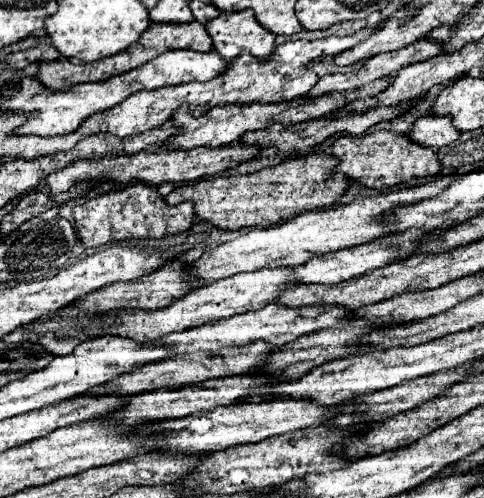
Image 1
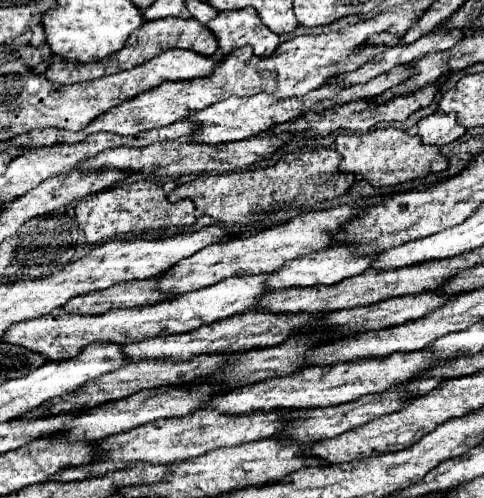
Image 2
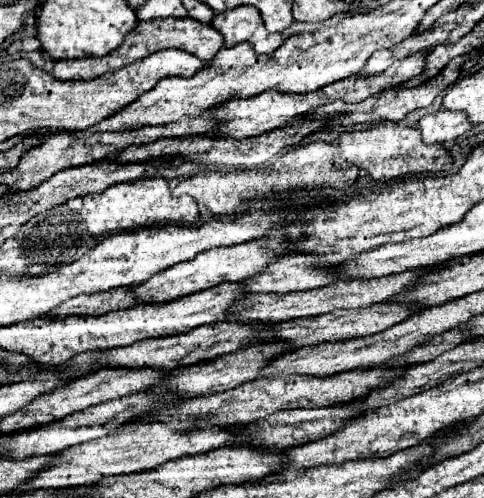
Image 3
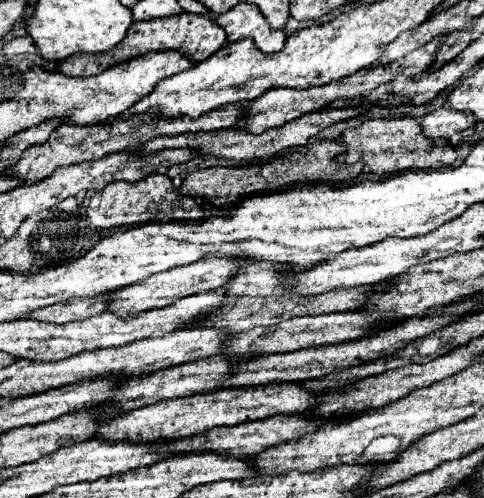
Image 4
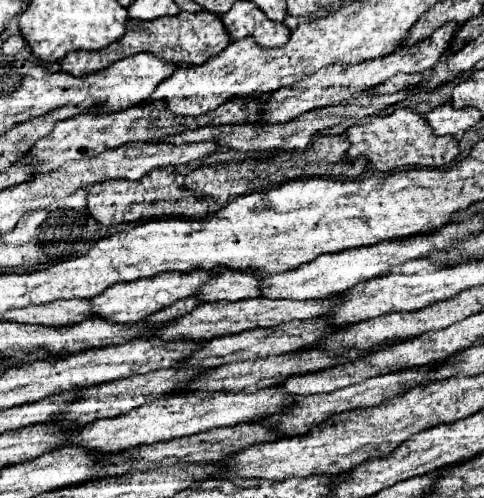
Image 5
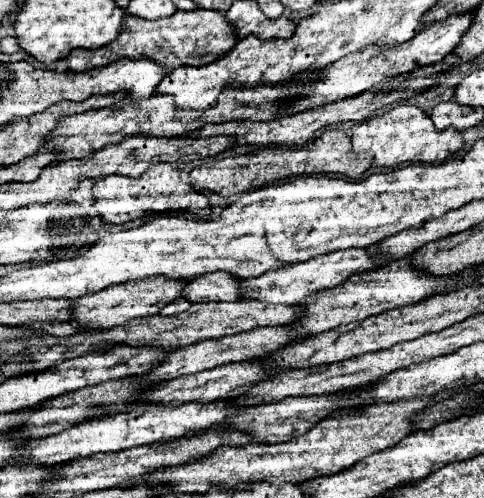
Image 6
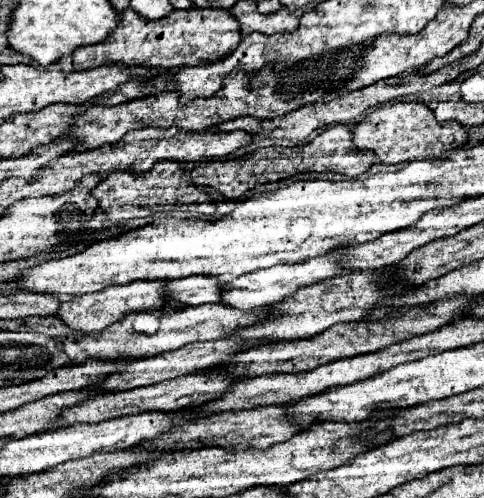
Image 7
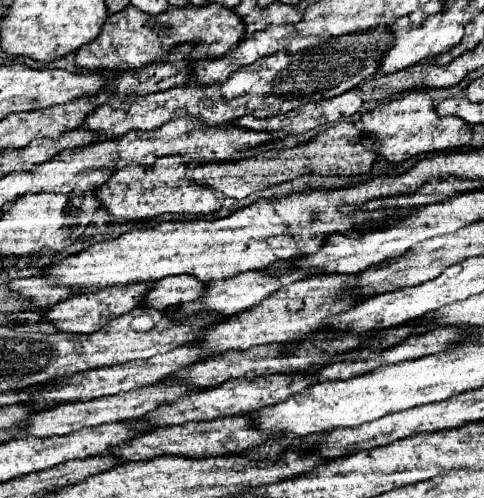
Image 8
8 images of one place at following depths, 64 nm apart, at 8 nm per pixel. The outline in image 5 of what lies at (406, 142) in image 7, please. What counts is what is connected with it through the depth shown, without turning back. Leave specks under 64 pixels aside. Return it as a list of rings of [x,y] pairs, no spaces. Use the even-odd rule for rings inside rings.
[[[398,108],[398,112],[394,112],[390,116],[380,116],[368,124],[352,126],[352,128],[348,128],[346,138],[350,142],[350,150],[346,156],[348,158],[364,156],[364,158],[368,158],[372,168],[376,168],[380,172],[390,172],[394,168],[402,168],[402,166],[440,168],[440,166],[446,166],[446,162],[454,160],[460,154],[458,144],[452,136],[444,136],[442,140],[438,136],[432,136],[432,132],[428,132],[428,126],[424,124],[424,118],[408,108]]]

